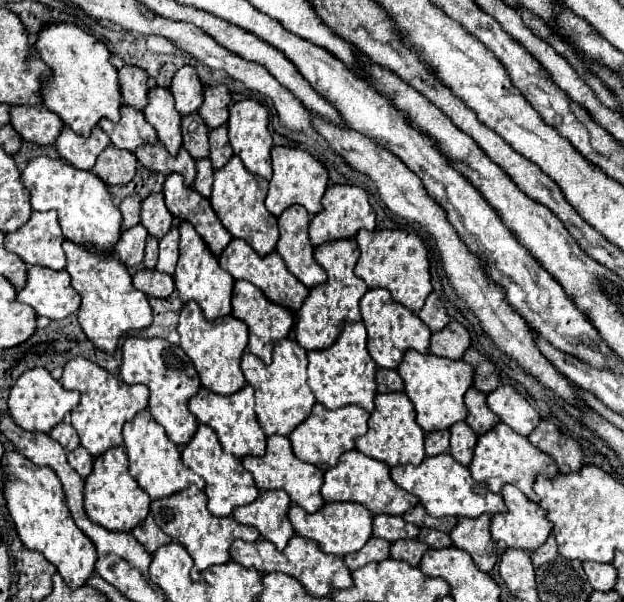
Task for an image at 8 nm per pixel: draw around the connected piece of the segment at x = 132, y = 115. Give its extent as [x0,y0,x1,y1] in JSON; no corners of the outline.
[98,105,158,153]

